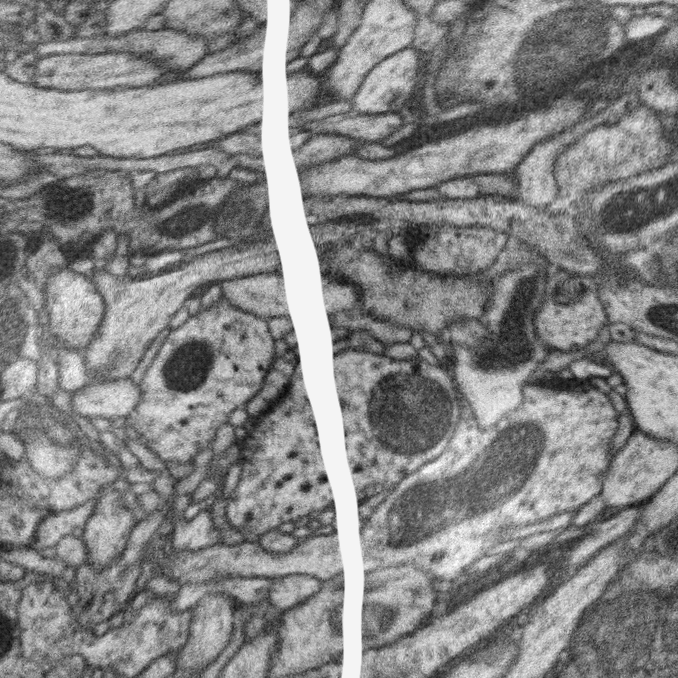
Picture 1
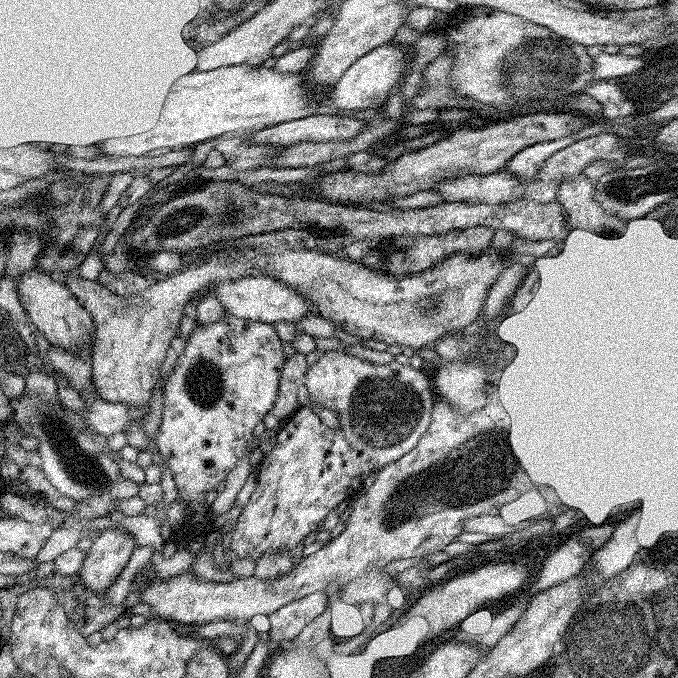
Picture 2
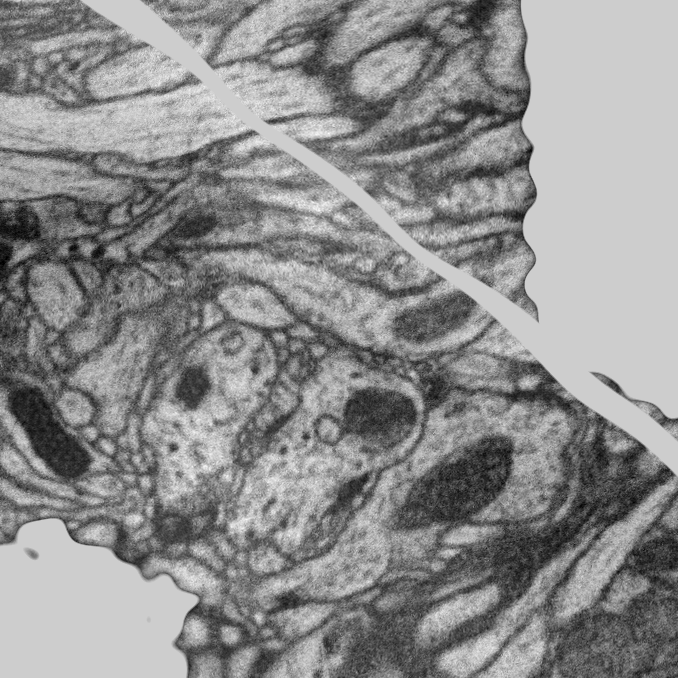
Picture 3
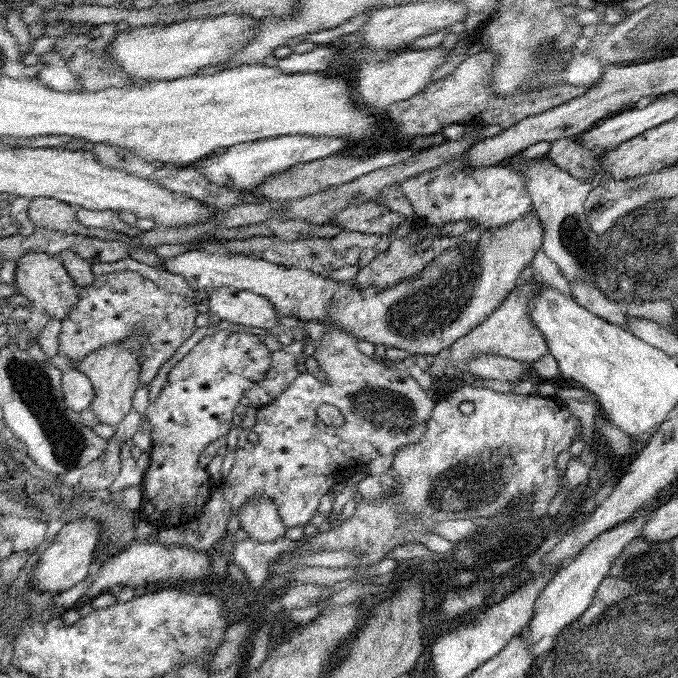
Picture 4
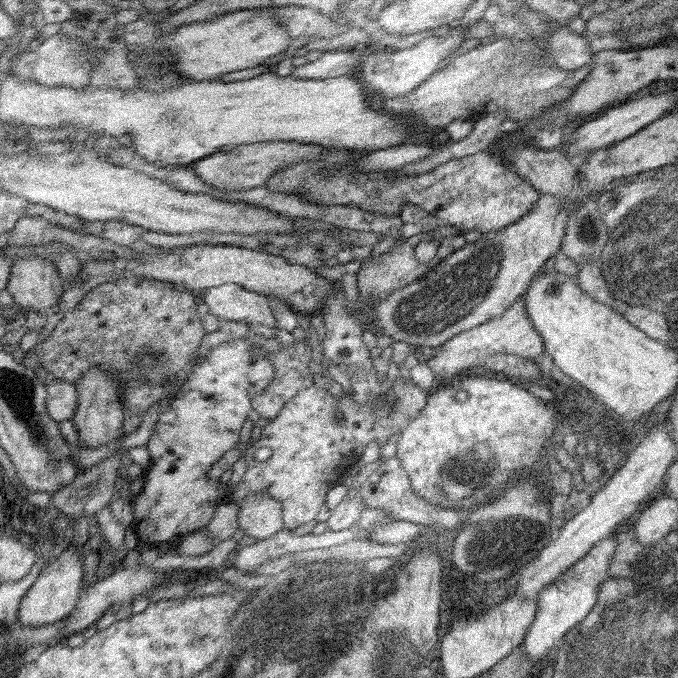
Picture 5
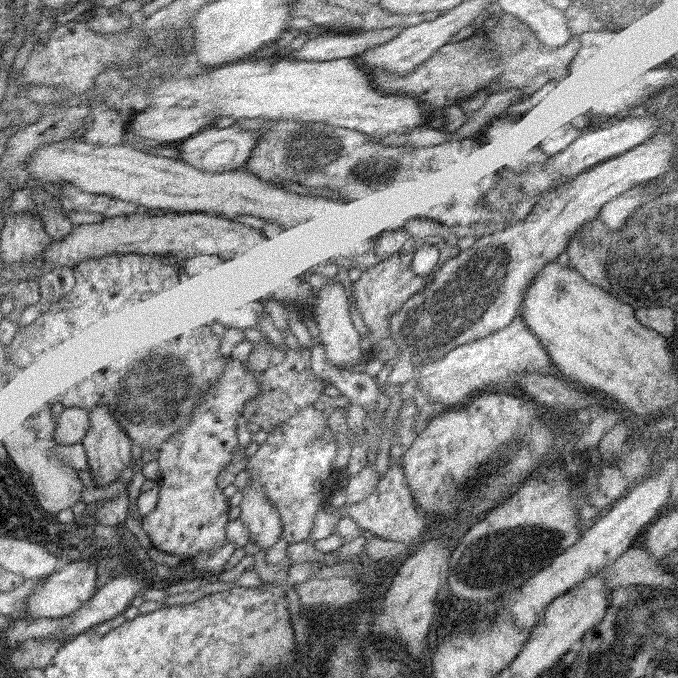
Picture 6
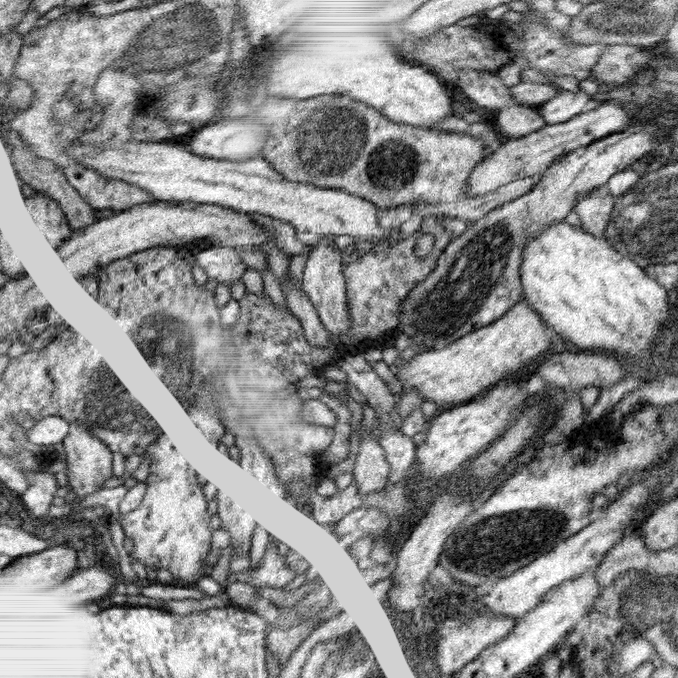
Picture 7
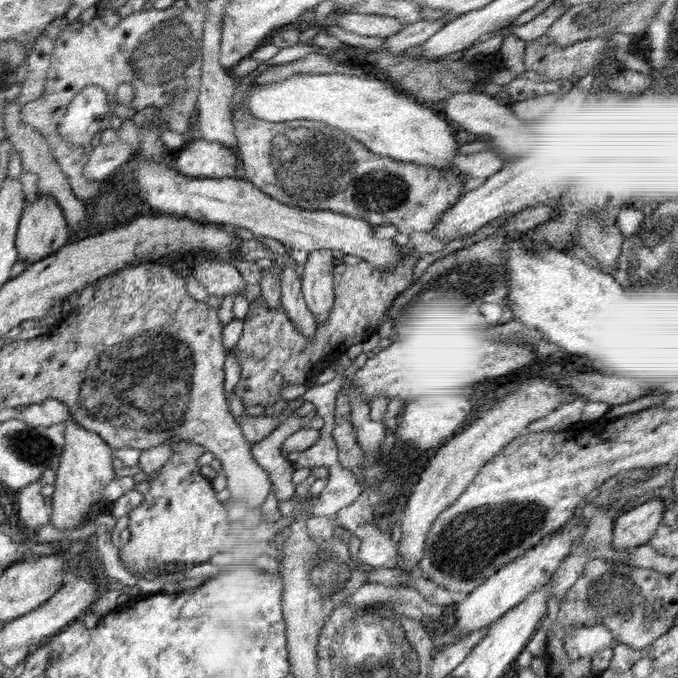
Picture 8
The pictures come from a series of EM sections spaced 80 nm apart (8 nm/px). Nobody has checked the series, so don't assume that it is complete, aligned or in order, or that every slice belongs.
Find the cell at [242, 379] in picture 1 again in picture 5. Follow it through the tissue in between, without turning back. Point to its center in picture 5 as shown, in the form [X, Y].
[202, 426]

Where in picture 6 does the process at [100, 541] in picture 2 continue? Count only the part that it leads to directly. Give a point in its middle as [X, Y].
[73, 587]

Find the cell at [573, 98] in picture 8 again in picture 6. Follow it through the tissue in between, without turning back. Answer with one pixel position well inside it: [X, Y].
[555, 141]

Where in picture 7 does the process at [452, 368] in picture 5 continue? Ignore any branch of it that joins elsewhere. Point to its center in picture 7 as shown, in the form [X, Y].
[453, 377]

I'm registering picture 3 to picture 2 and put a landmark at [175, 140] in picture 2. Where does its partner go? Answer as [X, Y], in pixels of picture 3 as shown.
[180, 150]

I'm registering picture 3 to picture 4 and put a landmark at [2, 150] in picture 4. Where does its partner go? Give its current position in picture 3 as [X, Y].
[11, 160]

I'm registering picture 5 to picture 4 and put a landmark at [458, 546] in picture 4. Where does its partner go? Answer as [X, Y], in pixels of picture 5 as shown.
[464, 541]

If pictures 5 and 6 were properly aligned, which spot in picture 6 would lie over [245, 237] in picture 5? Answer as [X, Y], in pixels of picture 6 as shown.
[235, 209]

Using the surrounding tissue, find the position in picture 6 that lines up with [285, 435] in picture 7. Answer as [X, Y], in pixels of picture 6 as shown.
[286, 457]

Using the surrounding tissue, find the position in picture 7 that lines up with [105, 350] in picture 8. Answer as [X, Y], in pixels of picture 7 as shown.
[98, 362]

